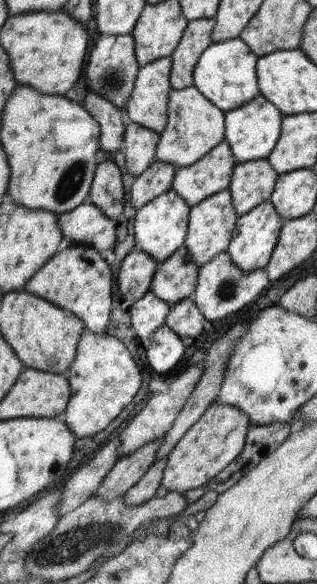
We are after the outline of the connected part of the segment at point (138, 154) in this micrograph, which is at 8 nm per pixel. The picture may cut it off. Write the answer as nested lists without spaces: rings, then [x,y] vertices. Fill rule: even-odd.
[[[125,119],[123,150],[126,158],[126,172],[135,177],[146,171],[156,161],[156,146],[160,134],[146,129],[132,120]]]

